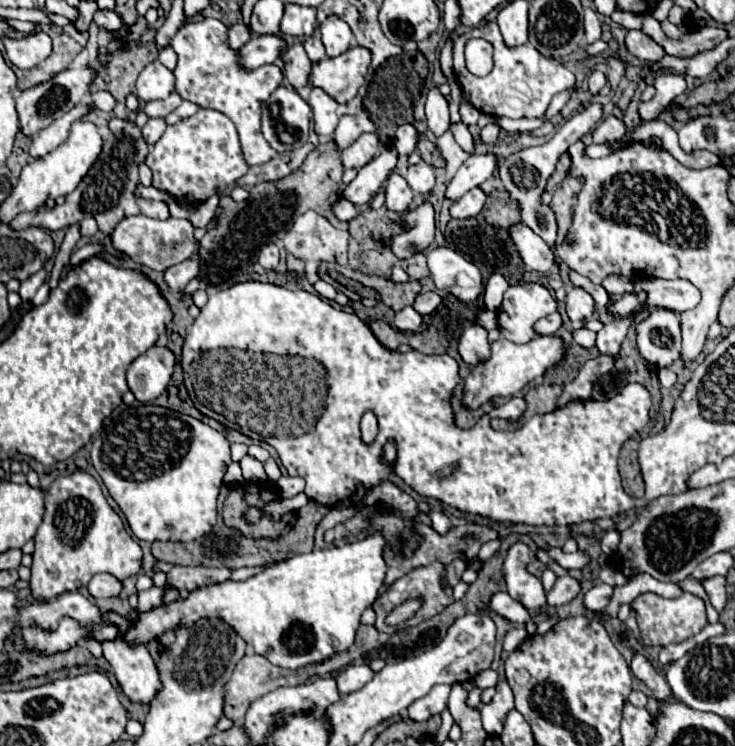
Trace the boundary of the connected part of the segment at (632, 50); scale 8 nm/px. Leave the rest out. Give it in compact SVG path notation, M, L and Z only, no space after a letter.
M628 31L624 43L626 43L628 53L640 61L654 63L664 55L664 49L656 41L652 41L648 35L644 35L642 31Z

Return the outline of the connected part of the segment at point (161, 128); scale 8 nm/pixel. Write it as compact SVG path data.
M148 119L148 123L142 127L142 137L148 145L154 145L166 131L164 119Z

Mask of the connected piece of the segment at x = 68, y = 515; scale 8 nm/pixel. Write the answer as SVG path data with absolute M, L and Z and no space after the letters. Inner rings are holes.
M72 473L66 477L56 477L50 487L46 489L46 509L42 525L36 531L36 551L34 551L34 563L32 563L32 599L34 601L48 601L64 591L76 591L80 587L86 587L88 581L96 573L110 573L118 577L120 581L126 577L132 577L140 571L142 565L142 549L140 545L126 533L122 519L118 513L106 503L100 485L96 479L88 473Z

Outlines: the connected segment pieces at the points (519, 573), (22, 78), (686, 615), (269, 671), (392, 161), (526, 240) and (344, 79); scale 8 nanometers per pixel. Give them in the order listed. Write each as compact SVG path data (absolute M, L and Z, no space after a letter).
M518 541L508 549L502 571L504 571L508 595L526 609L538 609L546 605L546 593L540 579L528 573L526 569L528 563L530 563L528 547Z
M72 23L66 27L42 25L40 29L52 37L54 49L52 49L50 57L44 63L40 63L38 67L28 69L28 71L14 69L20 91L30 89L38 83L44 83L44 81L52 79L54 75L58 75L60 71L64 71L72 63L72 59L82 51L82 47L88 43L88 33L78 33Z
M642 593L630 603L630 609L634 611L634 617L638 621L642 643L650 647L664 647L670 643L686 641L688 637L700 633L702 627L708 623L704 601L692 593L682 593L678 599L664 599L656 593Z
M248 651L248 655L238 661L224 693L224 715L234 723L242 723L246 709L258 697L276 689L280 679L274 679L274 665L266 657Z
M382 149L370 163L358 169L356 179L344 189L342 197L354 205L366 205L378 193L382 183L394 171L398 161L398 153L394 149Z
M524 223L512 225L510 227L510 237L526 265L526 269L530 271L540 271L540 273L548 273L554 269L554 251Z
M352 47L340 57L328 57L316 63L310 79L314 87L322 87L338 103L348 103L358 87L366 83L368 65L370 51L366 47Z

